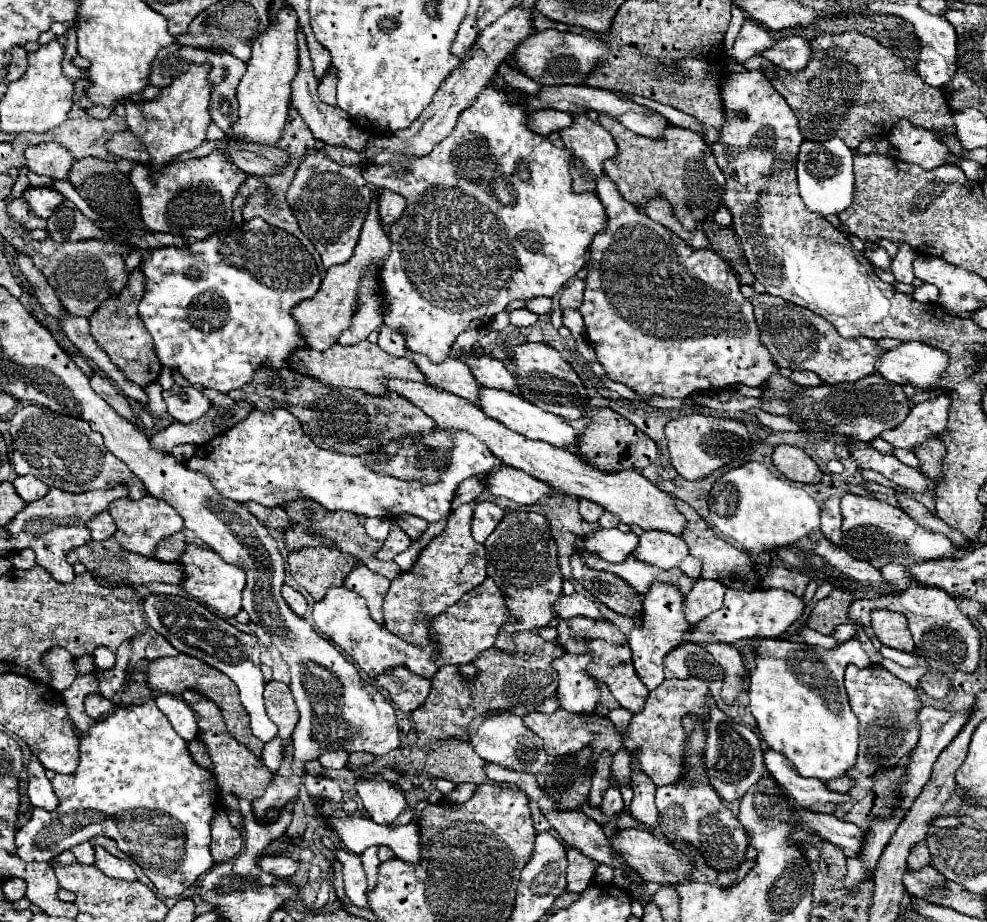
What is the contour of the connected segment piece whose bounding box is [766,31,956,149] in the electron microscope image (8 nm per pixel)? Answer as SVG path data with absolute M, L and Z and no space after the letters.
M862 33L818 35L812 39L812 55L804 71L776 71L778 75L766 73L766 77L798 117L804 139L828 141L838 137L848 147L856 149L860 141L866 139L864 135L888 135L892 125L900 119L948 135L956 133L942 91L924 83L916 69L908 69L892 51Z

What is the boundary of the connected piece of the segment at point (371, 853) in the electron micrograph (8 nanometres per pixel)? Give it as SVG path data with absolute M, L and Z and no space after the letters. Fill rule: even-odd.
M378 846L367 848L362 853L361 858L367 876L367 891L370 891L378 883L378 867L381 863L378 858Z

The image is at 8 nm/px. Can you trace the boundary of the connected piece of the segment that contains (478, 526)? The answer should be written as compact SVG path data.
M476 503L474 517L472 517L472 537L478 543L484 543L486 537L494 531L498 521L502 519L504 509L494 503Z

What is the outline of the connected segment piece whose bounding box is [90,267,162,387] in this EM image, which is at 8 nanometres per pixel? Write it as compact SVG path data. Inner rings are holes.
M136 267L132 271L132 279L128 281L126 289L120 293L118 299L108 299L108 303L102 303L96 313L90 317L90 333L96 339L96 343L108 353L108 357L122 369L122 373L142 385L148 387L150 383L154 383L162 371L160 359L156 355L156 347L152 341L152 335L148 333L144 321L138 315L138 303L144 297L144 273L140 267Z

